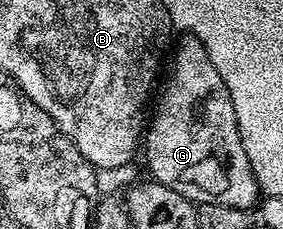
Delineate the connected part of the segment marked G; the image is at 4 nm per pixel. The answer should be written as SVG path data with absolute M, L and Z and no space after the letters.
M189 35L181 39L183 41L179 43L178 50L177 45L173 50L174 66L171 67L170 78L166 81L166 94L157 98L156 108L144 133L144 153L146 149L149 176L164 187L172 187L172 191L184 195L198 205L216 203L224 207L253 210L253 205L260 198L260 190L252 171L252 163L248 163L248 154L244 152L244 143L240 143L240 127L236 127L236 107L232 107L232 95L228 95L228 87L224 87L220 71L216 71L212 59L208 59L204 43Z

